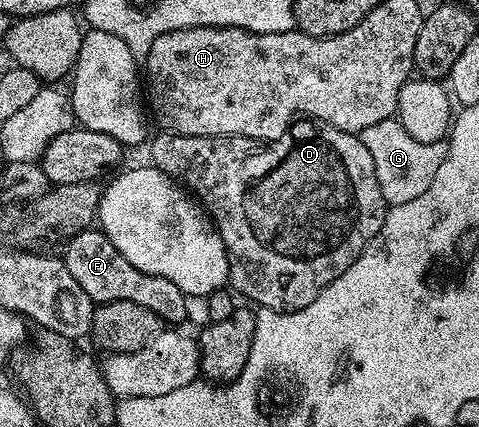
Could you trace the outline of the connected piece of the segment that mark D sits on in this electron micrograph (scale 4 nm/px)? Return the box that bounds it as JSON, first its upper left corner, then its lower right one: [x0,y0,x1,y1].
[149,119,387,313]

